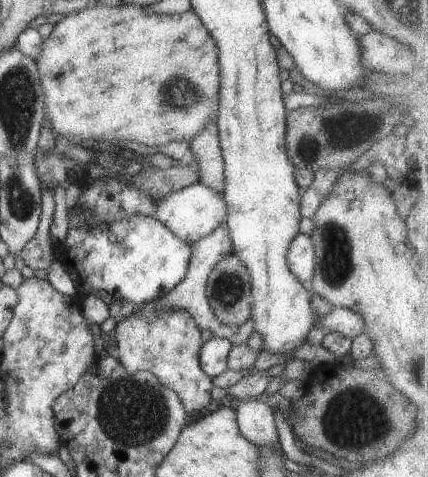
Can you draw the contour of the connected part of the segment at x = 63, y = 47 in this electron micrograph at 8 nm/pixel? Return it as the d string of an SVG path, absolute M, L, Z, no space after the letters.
M116 4L114 8L96 5L80 12L65 16L54 25L52 34L42 41L42 52L35 60L37 63L40 84L44 90L44 118L43 121L50 126L57 138L66 138L72 144L84 146L84 142L110 142L117 149L122 149L126 142L137 141L146 146L160 146L172 141L191 141L198 136L208 124L218 120L218 104L220 104L220 66L218 66L218 44L210 36L210 32L204 28L202 20L193 9L184 13L157 14L149 13L146 6L136 4Z

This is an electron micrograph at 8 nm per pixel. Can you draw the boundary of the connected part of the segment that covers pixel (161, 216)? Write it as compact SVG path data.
M199 182L188 188L169 193L157 201L158 212L156 212L155 219L164 223L166 228L172 230L172 234L176 234L178 238L182 238L190 245L216 230L225 220L228 212L226 202L224 202L224 192L220 194L212 190L210 186Z

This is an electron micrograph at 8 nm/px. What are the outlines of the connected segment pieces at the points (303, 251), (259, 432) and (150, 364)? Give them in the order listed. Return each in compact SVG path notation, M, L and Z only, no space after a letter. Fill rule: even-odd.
M298 232L290 242L286 262L301 283L307 285L312 280L312 274L316 272L316 256L310 235Z
M249 399L237 403L237 425L240 432L256 446L276 446L279 442L274 409L270 399Z
M180 308L160 312L150 320L135 311L120 320L114 330L118 342L118 360L128 372L144 371L157 376L160 384L172 388L180 396L184 410L191 416L209 404L213 387L213 378L200 366L200 350L204 346L200 337L201 331L193 316Z

